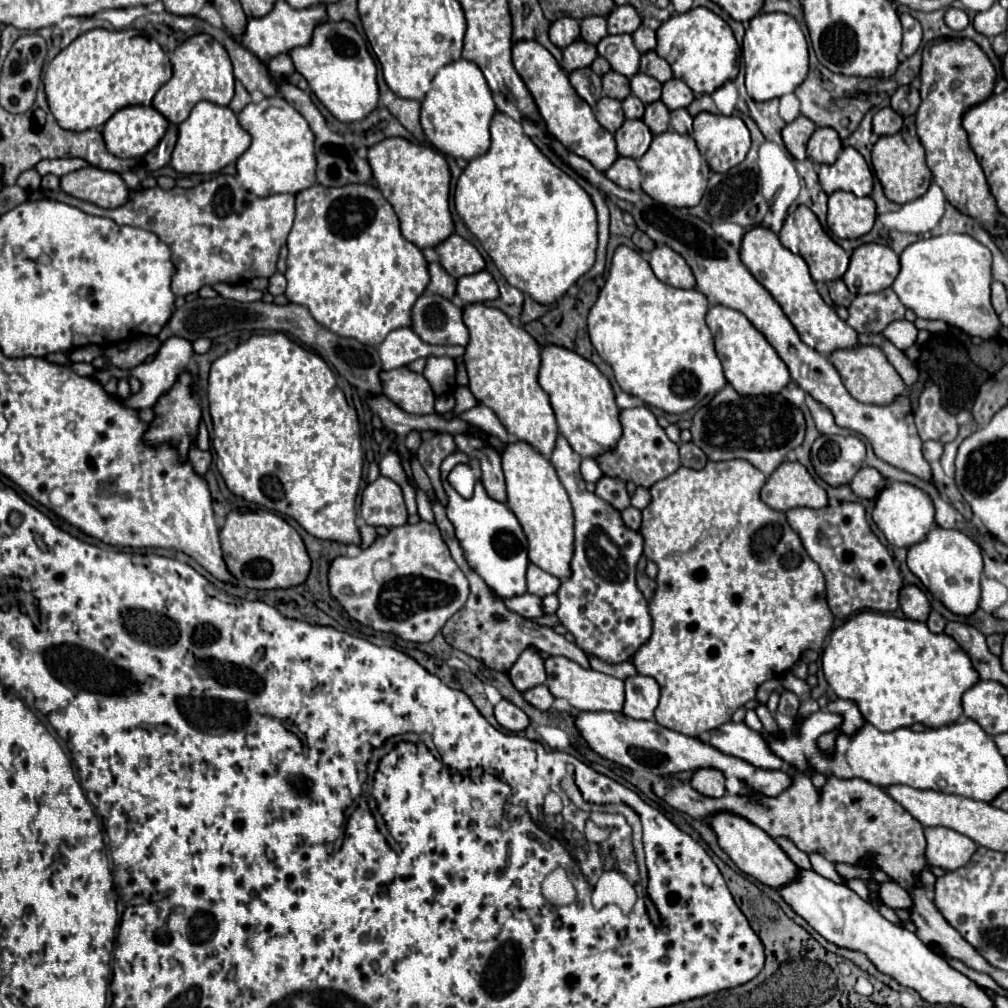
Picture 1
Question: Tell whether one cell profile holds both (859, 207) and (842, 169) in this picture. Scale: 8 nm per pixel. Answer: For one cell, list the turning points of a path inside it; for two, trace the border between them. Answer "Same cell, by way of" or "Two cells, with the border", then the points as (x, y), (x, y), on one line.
Two cells, with the border (829, 196), (839, 190), (853, 192), (858, 197), (870, 196)

